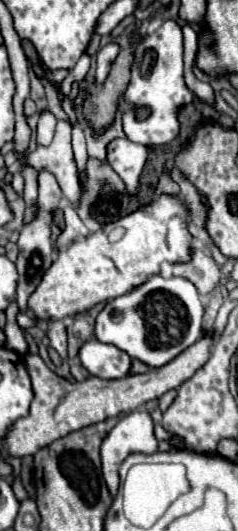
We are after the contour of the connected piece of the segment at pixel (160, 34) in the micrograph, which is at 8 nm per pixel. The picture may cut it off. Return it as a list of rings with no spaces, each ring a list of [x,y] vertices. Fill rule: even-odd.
[[[172,19],[164,21],[162,27],[154,35],[144,37],[142,43],[136,45],[134,65],[132,65],[132,79],[130,79],[128,89],[124,93],[124,103],[126,103],[124,133],[130,141],[150,147],[150,145],[170,143],[178,135],[178,131],[180,131],[178,107],[194,101],[194,93],[184,85],[182,49],[184,49],[182,47],[182,29]],[[136,105],[148,107],[150,117],[138,121],[136,115],[134,115]]]

